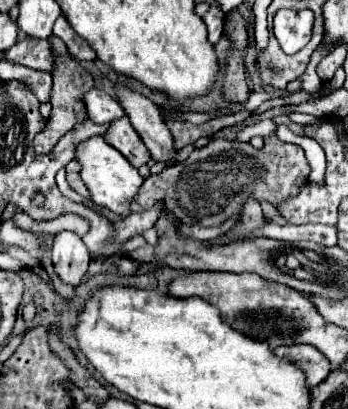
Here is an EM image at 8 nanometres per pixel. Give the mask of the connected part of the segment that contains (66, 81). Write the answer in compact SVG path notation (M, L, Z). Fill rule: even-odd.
M52 35L48 41L54 47L54 71L52 71L54 87L52 87L52 99L50 99L52 101L52 113L48 117L46 129L34 139L34 151L36 153L48 153L66 131L74 129L76 123L86 119L86 109L84 109L84 103L82 103L82 95L88 89L94 87L92 75L76 59L70 57L70 53L66 51L66 45L62 41L58 41L56 35Z

